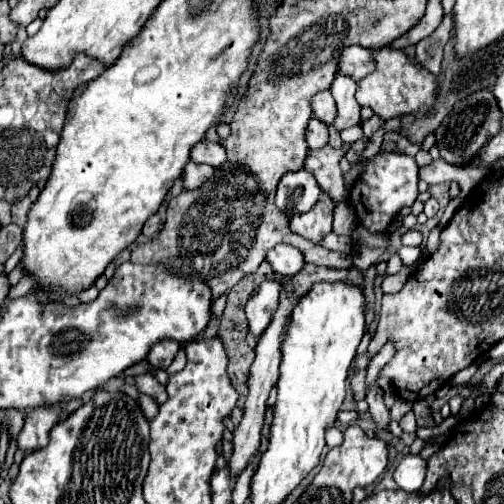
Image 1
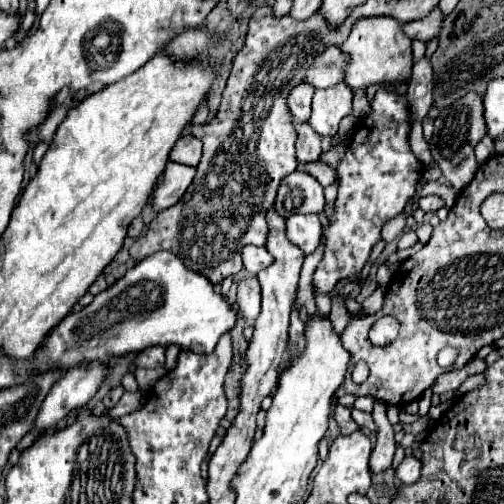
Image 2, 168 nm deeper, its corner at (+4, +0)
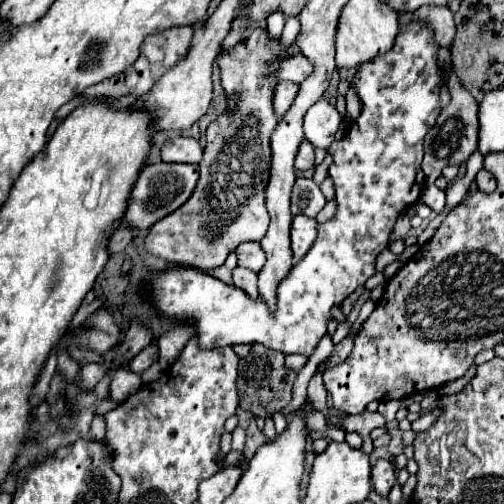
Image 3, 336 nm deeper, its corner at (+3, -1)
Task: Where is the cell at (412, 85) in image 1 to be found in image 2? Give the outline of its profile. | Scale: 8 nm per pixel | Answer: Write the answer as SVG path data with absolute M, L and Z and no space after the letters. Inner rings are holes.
M382 16L382 18L366 18L352 26L348 40L340 46L342 52L350 54L350 66L346 70L346 84L356 92L368 88L372 84L402 84L412 76L412 48L410 38L404 36L398 20Z

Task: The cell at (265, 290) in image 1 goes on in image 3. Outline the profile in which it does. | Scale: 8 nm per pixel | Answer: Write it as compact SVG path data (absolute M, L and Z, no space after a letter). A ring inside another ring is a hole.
M235 267L233 269L233 285L243 289L253 299L255 299L255 295L259 295L259 291L257 291L257 273L255 271L247 271L243 267Z

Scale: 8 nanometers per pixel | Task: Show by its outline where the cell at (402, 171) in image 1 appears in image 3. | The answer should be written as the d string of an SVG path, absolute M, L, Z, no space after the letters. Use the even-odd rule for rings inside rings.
M409 21L407 25L401 25L399 33L397 33L397 39L395 39L395 45L391 51L383 53L383 55L377 55L371 63L363 63L363 67L357 69L355 77L353 77L353 87L357 89L357 97L361 101L361 115L349 125L349 131L347 135L341 139L341 141L333 141L331 147L327 147L327 153L333 157L333 163L329 165L329 177L333 179L333 187L335 187L335 203L337 203L337 213L333 219L325 221L319 225L319 233L317 233L317 239L313 243L313 247L309 249L309 253L295 265L291 267L291 273L279 283L279 289L277 289L277 307L275 311L267 309L263 297L257 297L257 299L251 299L245 291L241 291L239 287L233 287L233 285L225 285L223 281L199 271L199 269L169 269L169 271L163 271L159 273L157 277L151 277L151 297L153 297L153 303L157 305L157 309L165 315L165 317L171 317L175 321L193 321L195 323L195 331L197 331L197 339L199 339L199 345L203 349L215 349L215 347L227 347L227 345L251 345L251 343L263 343L265 347L271 347L271 349L277 349L281 353L301 353L301 355L311 355L313 349L317 347L317 343L321 341L321 337L327 333L327 323L331 321L331 309L333 307L341 307L341 303L347 299L347 295L351 295L359 285L365 285L365 281L369 277L375 275L375 259L377 255L389 245L389 235L395 227L395 221L397 217L401 215L401 211L407 207L407 205L413 205L423 187L425 187L425 175L423 175L423 169L421 169L421 159L423 159L423 137L427 135L427 131L435 125L439 113L441 113L441 105L439 105L439 89L441 89L441 83L443 83L443 77L441 77L441 69L437 65L437 53L439 53L439 43L435 41L435 35L431 31L431 27L427 23L417 23L417 21Z

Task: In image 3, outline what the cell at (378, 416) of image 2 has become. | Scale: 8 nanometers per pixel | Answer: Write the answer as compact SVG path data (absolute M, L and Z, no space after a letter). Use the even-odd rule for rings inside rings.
M377 459L375 461L375 467L371 471L371 481L373 481L373 487L375 491L381 495L381 497L387 497L391 487L395 485L395 471L393 471L393 465L385 459Z

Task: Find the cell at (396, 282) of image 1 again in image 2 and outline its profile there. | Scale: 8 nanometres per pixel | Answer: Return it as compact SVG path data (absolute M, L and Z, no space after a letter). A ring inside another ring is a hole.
M378 286L378 288L364 300L362 310L364 310L366 314L374 314L374 312L378 312L378 310L382 308L384 300L386 300L386 286Z

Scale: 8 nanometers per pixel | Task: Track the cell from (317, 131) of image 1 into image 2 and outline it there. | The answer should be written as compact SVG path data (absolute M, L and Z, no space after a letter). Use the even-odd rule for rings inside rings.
M308 122L296 124L296 132L298 132L298 140L296 140L296 154L298 154L298 162L314 162L320 156L320 134L316 134L316 130L312 130L312 126Z

